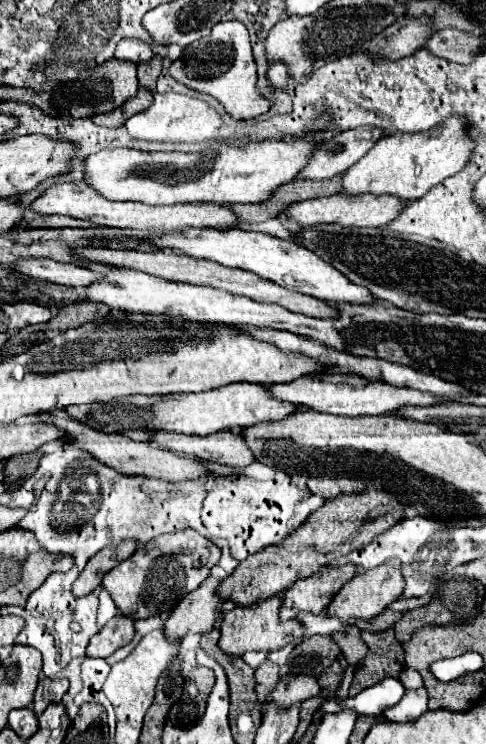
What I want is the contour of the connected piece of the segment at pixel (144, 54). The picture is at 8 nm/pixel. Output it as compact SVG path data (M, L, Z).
M122 39L116 47L116 59L122 61L132 61L132 63L142 63L152 59L152 51L144 41L138 39Z

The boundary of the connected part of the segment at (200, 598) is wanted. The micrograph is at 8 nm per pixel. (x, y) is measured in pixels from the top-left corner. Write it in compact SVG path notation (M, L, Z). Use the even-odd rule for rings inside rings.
M206 579L196 591L188 593L180 605L170 613L164 621L164 635L172 643L180 643L180 639L190 633L210 633L216 623L216 611L224 603L216 595L218 581Z

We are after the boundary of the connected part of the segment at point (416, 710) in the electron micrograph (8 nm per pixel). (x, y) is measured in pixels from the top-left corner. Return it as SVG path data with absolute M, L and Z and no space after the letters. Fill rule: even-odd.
M426 689L406 691L406 695L402 697L402 701L396 707L388 709L384 713L384 717L390 719L390 721L394 721L394 723L412 723L424 711L428 711L428 693L426 693Z

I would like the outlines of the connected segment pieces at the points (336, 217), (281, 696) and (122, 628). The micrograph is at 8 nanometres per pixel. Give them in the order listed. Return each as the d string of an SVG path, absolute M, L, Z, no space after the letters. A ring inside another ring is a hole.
M330 195L330 197L320 197L320 199L308 199L292 205L292 209L286 209L284 215L304 227L320 225L320 223L338 223L344 227L380 227L388 225L392 219L398 217L398 213L404 207L404 199L396 199L390 195L358 195L358 197L348 197L348 195Z
M284 677L272 691L272 703L278 709L288 709L292 705L304 703L306 699L312 699L318 693L320 687L312 677Z
M124 615L112 617L88 643L86 657L110 657L116 649L128 645L134 637L134 621Z

